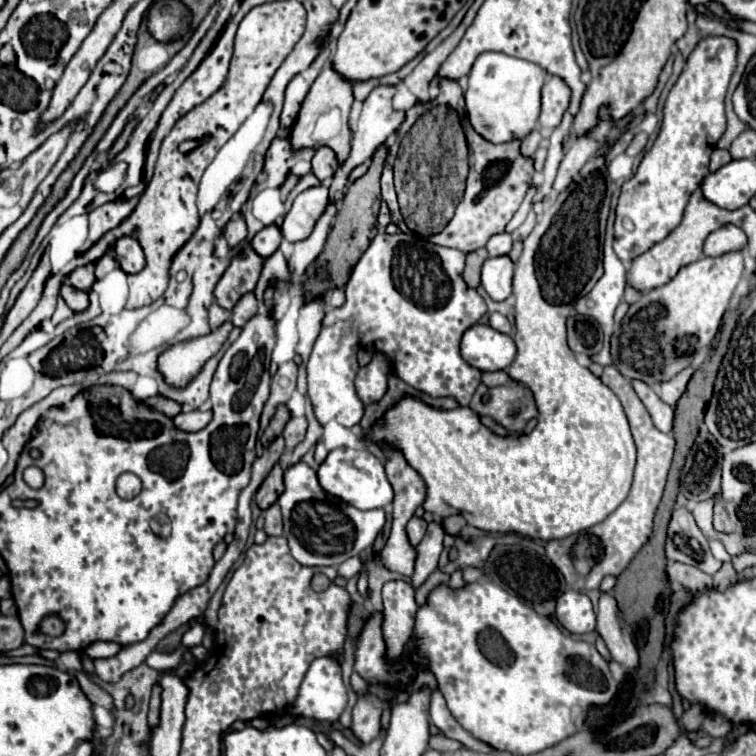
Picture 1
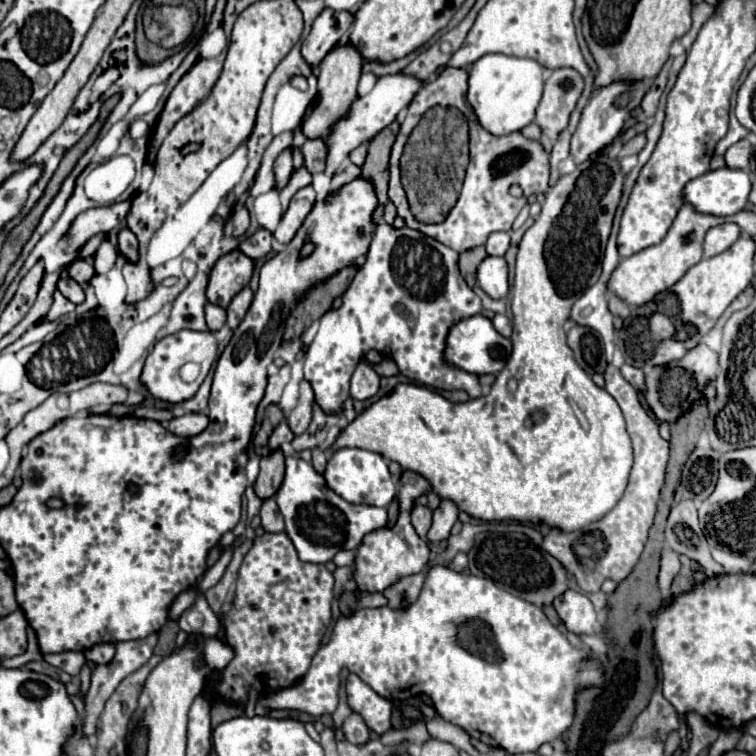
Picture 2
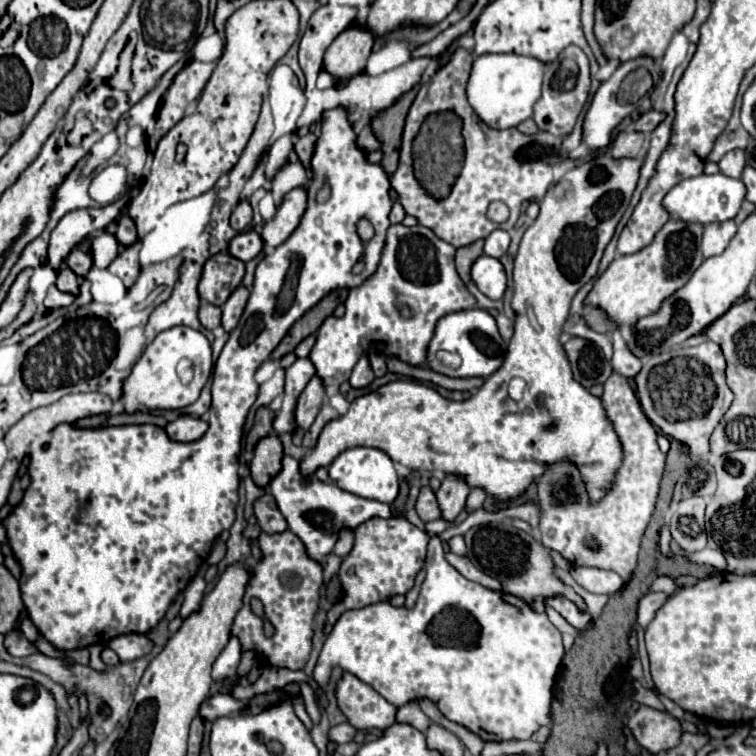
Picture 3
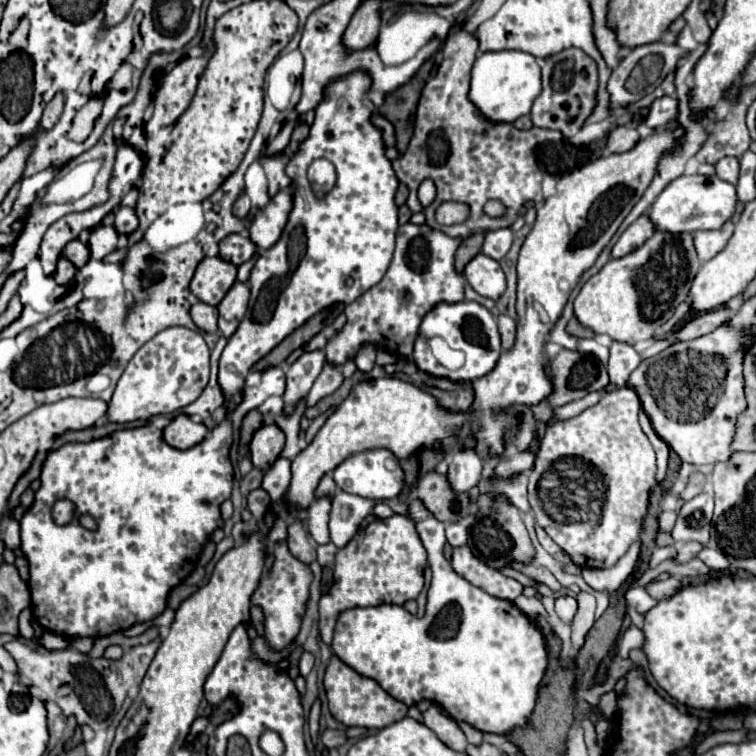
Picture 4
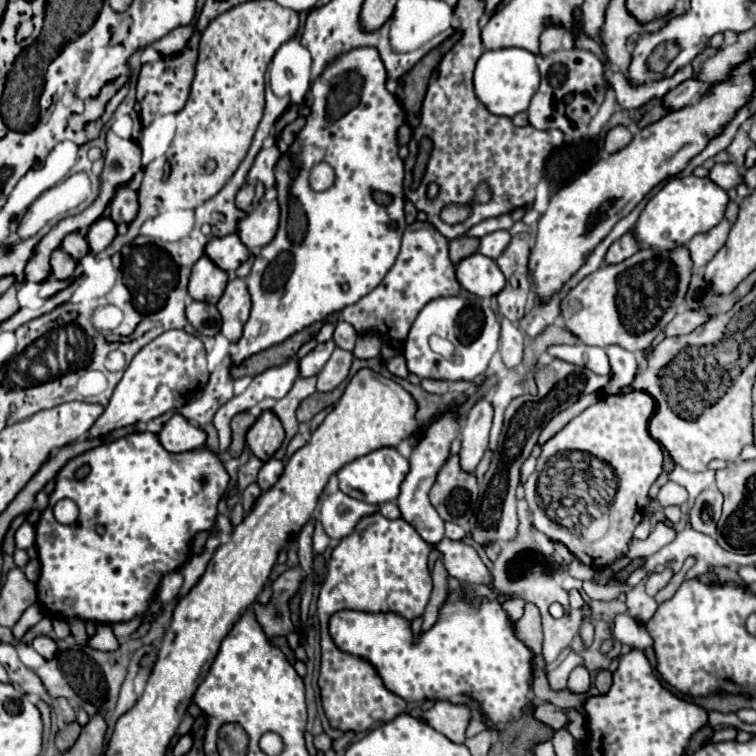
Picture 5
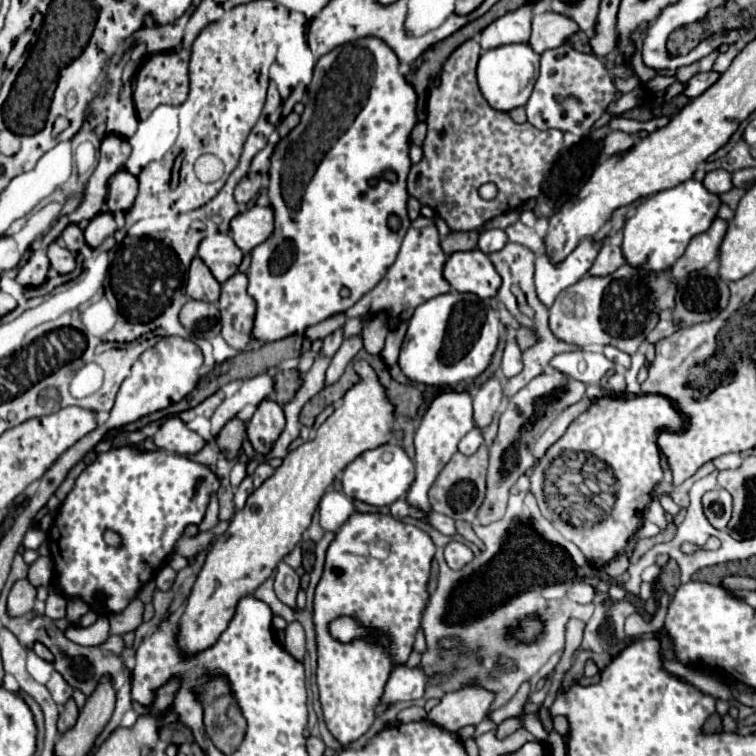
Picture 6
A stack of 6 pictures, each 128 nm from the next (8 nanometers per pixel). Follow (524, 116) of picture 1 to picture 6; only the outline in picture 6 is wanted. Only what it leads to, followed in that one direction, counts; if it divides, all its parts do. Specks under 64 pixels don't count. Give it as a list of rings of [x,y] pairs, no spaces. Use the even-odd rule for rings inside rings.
[[[508,44],[486,50],[478,62],[478,86],[486,102],[500,112],[510,112],[518,106],[526,106],[538,78],[538,60],[540,56],[528,44]]]

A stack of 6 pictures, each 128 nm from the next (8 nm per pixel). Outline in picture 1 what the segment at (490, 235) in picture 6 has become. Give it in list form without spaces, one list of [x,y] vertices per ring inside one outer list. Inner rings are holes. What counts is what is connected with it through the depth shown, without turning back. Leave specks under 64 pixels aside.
[[[500,232],[496,236],[492,236],[486,244],[486,250],[490,256],[504,256],[512,250],[512,238],[508,232]]]

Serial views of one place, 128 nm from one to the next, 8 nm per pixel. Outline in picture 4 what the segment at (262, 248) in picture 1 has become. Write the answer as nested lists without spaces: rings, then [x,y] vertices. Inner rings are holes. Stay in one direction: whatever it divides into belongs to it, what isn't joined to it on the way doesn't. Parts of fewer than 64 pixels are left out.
[[[246,232],[242,234],[230,234],[220,242],[220,258],[240,266],[246,260],[250,260],[256,252],[256,244],[248,238]]]

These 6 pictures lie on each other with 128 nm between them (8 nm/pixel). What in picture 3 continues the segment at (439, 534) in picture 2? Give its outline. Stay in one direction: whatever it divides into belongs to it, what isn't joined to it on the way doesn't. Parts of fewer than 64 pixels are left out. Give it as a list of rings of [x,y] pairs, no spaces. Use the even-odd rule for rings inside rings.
[[[458,476],[442,478],[442,486],[436,492],[436,498],[438,498],[438,506],[442,510],[442,518],[446,522],[452,522],[464,510],[468,494],[470,494],[468,484],[464,484],[464,480],[460,480]]]

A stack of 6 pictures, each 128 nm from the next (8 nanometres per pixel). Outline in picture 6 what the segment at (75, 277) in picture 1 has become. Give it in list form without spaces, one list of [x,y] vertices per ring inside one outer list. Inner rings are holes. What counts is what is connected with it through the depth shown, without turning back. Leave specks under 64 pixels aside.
[[[70,224],[64,232],[62,232],[62,242],[64,242],[64,246],[70,250],[70,252],[80,252],[80,248],[86,244],[84,242],[84,232],[76,226],[76,224]]]

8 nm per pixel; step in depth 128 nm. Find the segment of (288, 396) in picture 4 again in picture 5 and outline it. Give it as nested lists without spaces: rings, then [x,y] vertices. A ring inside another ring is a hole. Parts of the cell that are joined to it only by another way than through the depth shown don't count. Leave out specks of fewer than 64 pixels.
[[[334,340],[330,342],[324,342],[324,344],[318,344],[310,354],[306,354],[300,362],[298,362],[298,376],[300,378],[310,378],[310,376],[316,376],[324,364],[328,362],[332,350],[336,348]]]

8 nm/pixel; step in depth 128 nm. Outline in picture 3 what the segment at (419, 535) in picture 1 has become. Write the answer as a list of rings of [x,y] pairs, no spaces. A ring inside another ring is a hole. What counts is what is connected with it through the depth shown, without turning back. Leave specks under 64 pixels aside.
[[[430,486],[420,490],[418,502],[416,502],[416,512],[422,522],[432,522],[440,518],[440,508],[436,504],[436,494],[430,490]]]

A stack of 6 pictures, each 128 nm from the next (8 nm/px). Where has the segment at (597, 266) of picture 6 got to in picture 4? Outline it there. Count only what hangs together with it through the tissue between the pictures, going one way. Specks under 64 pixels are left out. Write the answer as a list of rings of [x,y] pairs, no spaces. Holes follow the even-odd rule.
[[[642,214],[638,220],[634,220],[618,238],[618,242],[612,248],[612,258],[622,258],[630,252],[634,252],[636,248],[640,248],[652,234],[656,224],[648,218],[648,214]]]

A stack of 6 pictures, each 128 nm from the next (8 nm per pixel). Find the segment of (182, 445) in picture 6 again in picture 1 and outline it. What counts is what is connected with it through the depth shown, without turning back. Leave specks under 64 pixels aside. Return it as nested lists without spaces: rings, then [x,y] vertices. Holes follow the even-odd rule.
[[[192,410],[192,412],[180,412],[174,418],[174,424],[184,430],[184,432],[198,432],[202,430],[208,422],[212,420],[212,412],[200,412],[200,410]]]

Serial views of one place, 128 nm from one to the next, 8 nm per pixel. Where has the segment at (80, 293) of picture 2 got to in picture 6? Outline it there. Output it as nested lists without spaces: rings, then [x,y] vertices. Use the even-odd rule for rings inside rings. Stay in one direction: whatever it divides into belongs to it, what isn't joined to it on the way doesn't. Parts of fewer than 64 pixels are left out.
[[[52,242],[48,248],[48,258],[50,258],[50,266],[58,272],[58,274],[68,274],[74,270],[76,262],[74,262],[74,254],[70,250],[66,250],[60,242]]]

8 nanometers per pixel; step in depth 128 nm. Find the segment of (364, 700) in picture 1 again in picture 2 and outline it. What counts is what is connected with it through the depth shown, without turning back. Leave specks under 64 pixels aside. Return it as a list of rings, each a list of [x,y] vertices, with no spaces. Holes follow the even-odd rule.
[[[352,712],[346,718],[342,730],[344,730],[346,740],[352,742],[352,744],[366,744],[370,740],[370,728],[366,726],[364,718],[360,714],[356,714],[356,712]]]

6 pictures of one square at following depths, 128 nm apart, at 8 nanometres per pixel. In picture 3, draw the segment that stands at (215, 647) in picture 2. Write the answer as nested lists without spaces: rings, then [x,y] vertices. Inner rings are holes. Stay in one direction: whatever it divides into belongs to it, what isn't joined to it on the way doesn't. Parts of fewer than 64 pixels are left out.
[[[232,636],[226,644],[226,648],[220,652],[220,656],[216,658],[214,666],[212,666],[211,676],[214,680],[224,680],[228,676],[236,674],[236,668],[240,664],[240,656],[242,656],[242,648],[240,642]]]

